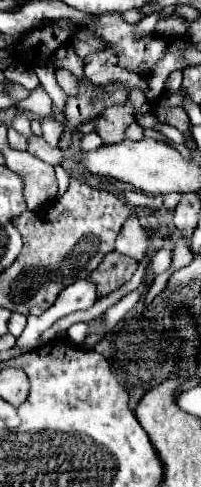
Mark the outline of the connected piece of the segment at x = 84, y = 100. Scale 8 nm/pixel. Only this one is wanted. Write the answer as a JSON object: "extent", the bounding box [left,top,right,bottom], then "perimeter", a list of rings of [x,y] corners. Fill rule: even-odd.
{"extent":[58,75,128,149],"perimeter":[[[86,75],[82,79],[78,79],[78,87],[80,87],[80,95],[76,95],[76,99],[66,101],[64,113],[68,119],[68,125],[66,125],[68,133],[60,139],[60,145],[58,145],[60,149],[70,145],[70,133],[76,129],[76,125],[92,121],[92,117],[96,117],[106,107],[128,101],[128,91],[120,89],[120,91],[112,91],[112,95],[110,95],[106,91],[100,91],[100,87],[92,87],[92,83],[88,83]]]}

